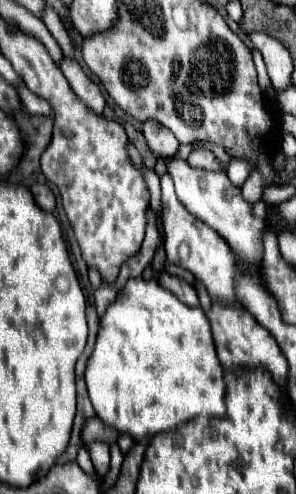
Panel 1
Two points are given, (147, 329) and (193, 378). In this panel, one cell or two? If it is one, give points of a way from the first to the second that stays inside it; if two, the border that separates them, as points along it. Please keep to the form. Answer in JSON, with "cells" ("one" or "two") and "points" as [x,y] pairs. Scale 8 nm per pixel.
{"cells":"one","points":[[149,340]]}

